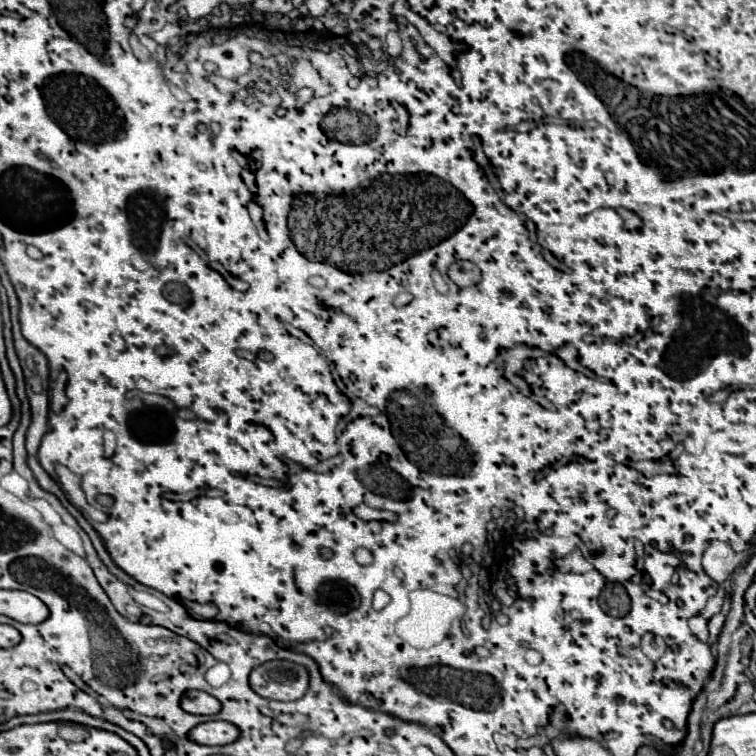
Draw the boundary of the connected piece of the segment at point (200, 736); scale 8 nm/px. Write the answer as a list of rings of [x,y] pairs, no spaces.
[[[204,722],[194,726],[188,732],[188,738],[196,744],[208,744],[208,746],[224,746],[238,738],[238,728],[230,722]]]

